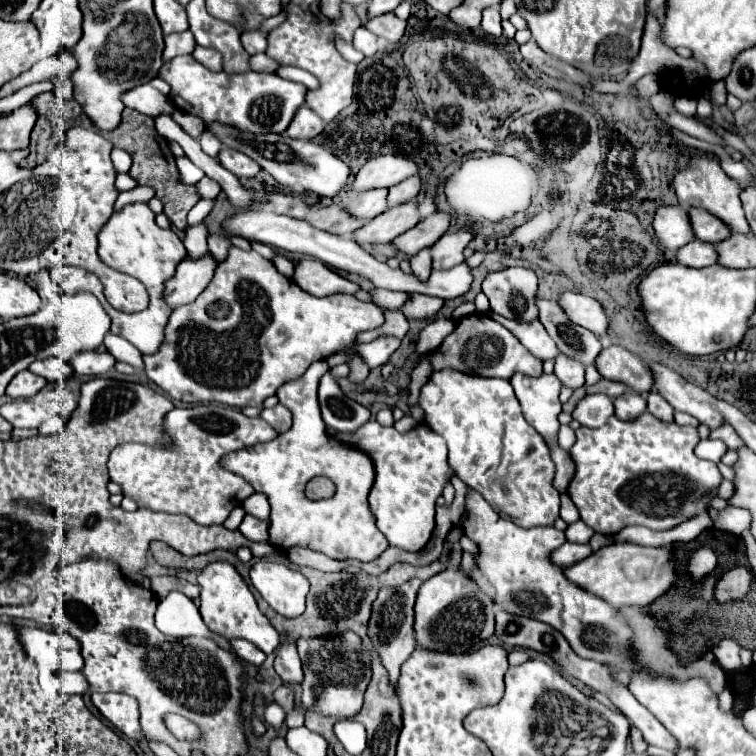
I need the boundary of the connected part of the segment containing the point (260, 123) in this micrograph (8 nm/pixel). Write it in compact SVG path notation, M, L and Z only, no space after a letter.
M192 55L174 57L172 61L166 61L158 77L162 77L172 87L170 99L180 111L198 115L204 121L230 123L252 133L282 133L290 125L296 109L304 103L306 95L304 85L280 79L274 73L212 73L204 65L200 65Z

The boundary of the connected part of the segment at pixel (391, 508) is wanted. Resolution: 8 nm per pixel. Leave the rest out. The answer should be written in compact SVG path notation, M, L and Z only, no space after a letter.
M368 421L354 433L338 433L334 437L360 449L372 459L376 479L370 489L368 503L376 517L378 529L386 535L388 543L404 551L422 549L430 541L434 529L436 499L442 495L444 483L452 473L446 463L446 441L422 423L402 435L394 427L382 427L376 421Z

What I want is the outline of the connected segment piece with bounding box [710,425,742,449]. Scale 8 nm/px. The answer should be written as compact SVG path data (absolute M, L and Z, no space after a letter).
M728 425L718 427L718 431L714 429L714 431L710 433L710 439L720 439L720 441L724 441L730 449L738 449L738 447L742 445L742 441L740 441L740 437L736 435L736 431L734 431L732 427L728 427Z

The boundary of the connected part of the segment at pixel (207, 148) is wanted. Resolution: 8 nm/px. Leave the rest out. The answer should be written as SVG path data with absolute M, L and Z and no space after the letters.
M202 133L202 149L204 153L208 153L210 157L216 157L218 151L220 151L220 141L212 135L212 133Z

